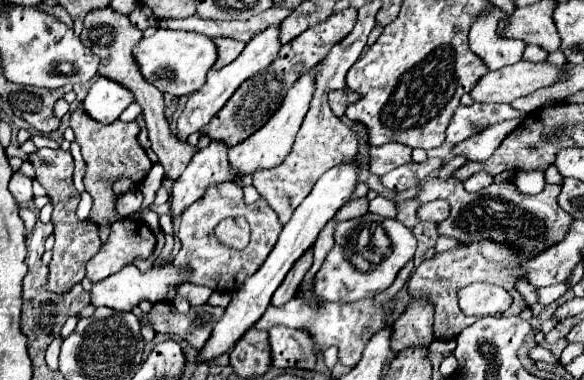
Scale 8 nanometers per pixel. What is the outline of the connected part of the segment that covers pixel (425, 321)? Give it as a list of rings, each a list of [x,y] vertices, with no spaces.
[[[409,300],[405,312],[397,318],[393,330],[395,332],[391,338],[391,348],[395,352],[401,352],[411,344],[431,344],[431,304],[423,304],[423,300]]]

